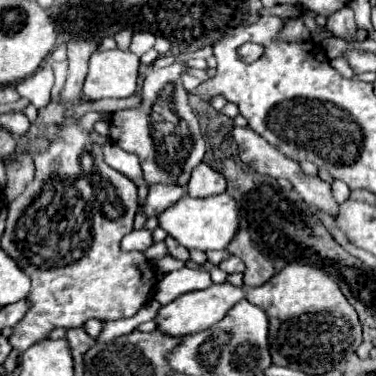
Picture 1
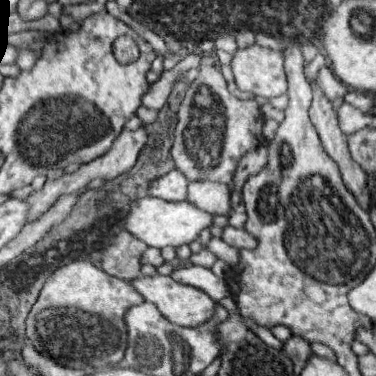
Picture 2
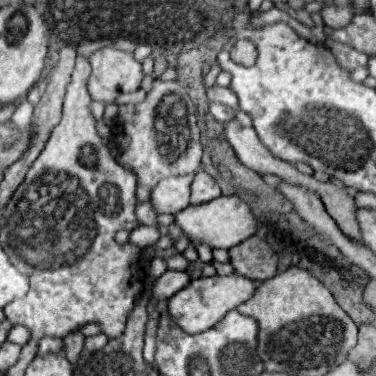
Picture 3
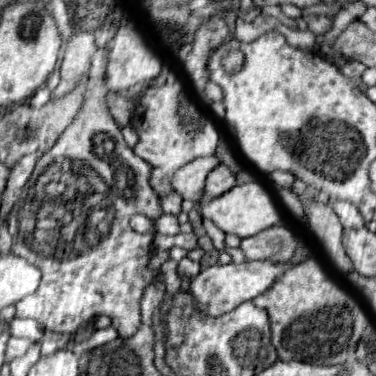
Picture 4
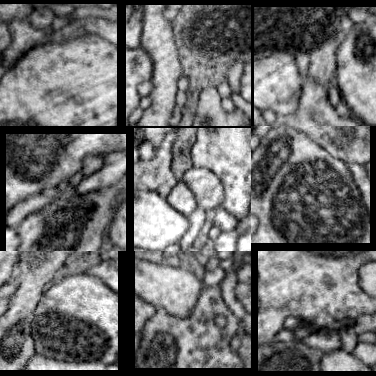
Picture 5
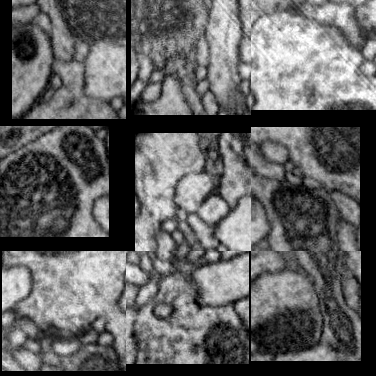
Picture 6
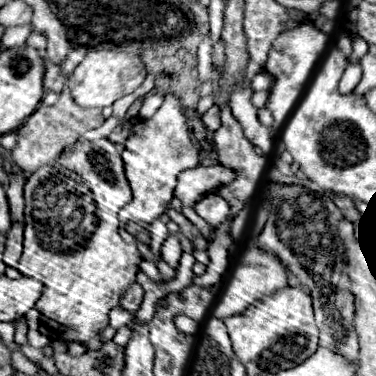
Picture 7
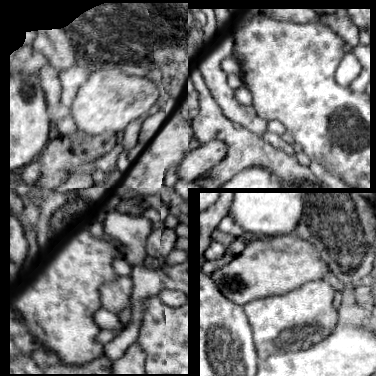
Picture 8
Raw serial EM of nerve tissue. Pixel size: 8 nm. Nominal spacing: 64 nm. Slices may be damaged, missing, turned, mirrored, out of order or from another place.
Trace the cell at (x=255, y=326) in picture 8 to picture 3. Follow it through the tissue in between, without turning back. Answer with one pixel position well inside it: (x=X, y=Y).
(x=302, y=331)

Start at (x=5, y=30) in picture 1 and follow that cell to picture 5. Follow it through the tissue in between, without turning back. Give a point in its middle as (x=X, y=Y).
(x=370, y=77)

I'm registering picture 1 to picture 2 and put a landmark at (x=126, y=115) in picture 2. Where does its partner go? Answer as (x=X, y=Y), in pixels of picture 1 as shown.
(x=249, y=111)

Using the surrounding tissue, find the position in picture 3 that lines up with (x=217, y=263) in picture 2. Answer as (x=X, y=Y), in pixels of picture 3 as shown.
(x=158, y=265)

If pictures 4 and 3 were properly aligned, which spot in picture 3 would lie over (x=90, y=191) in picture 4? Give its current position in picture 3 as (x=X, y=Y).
(x=75, y=202)

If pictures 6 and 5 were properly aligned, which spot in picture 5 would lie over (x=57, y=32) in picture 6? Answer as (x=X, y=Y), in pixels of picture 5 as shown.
(x=334, y=41)

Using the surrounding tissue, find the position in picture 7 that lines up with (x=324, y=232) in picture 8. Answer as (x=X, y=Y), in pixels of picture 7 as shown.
(x=295, y=237)

